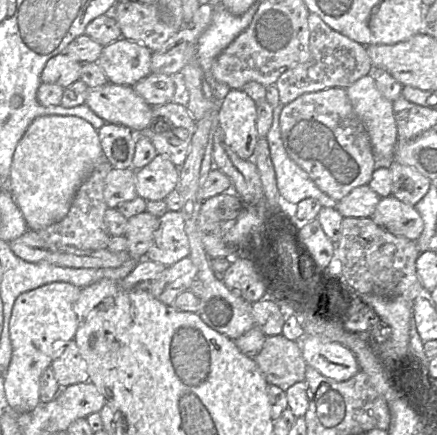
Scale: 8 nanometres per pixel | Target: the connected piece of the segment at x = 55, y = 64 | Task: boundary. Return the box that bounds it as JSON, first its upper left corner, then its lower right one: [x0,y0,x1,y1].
[41,52,81,88]

